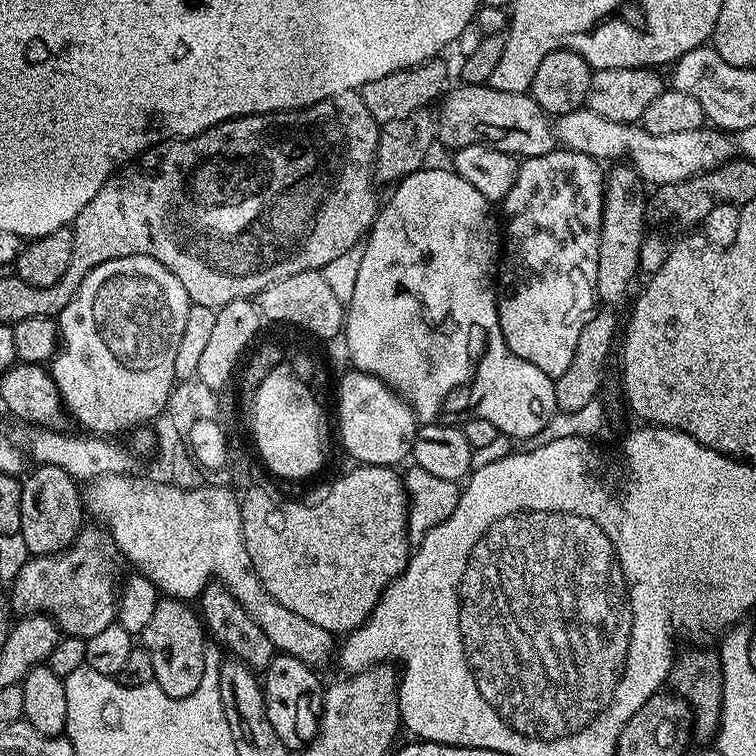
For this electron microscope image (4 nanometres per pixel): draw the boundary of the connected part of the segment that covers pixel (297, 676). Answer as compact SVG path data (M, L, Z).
M277 654L273 656L270 663L262 669L262 687L266 698L266 718L270 718L270 726L278 730L278 738L289 750L299 750L305 747L306 742L310 742L316 736L316 731L320 729L320 717L318 715L318 697L322 692L322 683L316 677L317 669L313 665L302 662L293 656Z

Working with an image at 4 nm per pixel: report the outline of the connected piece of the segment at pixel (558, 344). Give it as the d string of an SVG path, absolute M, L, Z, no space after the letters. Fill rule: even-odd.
M557 146L550 154L523 157L516 169L514 186L510 186L502 201L502 259L494 284L502 338L506 338L506 346L518 358L534 362L542 374L553 378L570 370L578 334L582 334L582 326L598 311L596 275L605 179L601 161Z

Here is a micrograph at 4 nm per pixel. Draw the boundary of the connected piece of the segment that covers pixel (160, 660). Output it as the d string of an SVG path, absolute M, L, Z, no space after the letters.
M175 598L157 599L154 614L142 634L142 646L150 654L150 662L154 662L154 682L170 698L186 698L202 682L206 629L197 609L192 607L191 603Z

